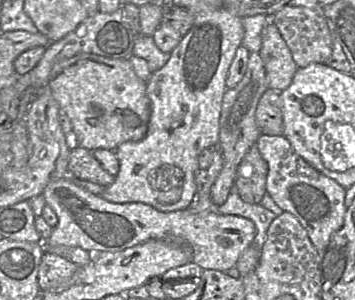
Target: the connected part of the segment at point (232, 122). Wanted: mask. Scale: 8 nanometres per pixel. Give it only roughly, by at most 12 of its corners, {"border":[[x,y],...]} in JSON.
{"border":[[259,52],[227,88],[217,149],[223,166],[210,189],[228,198],[238,169],[261,135],[255,113],[267,84]]}

